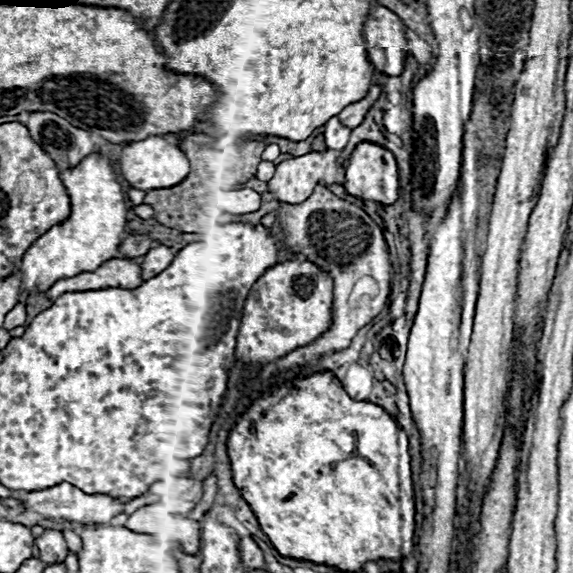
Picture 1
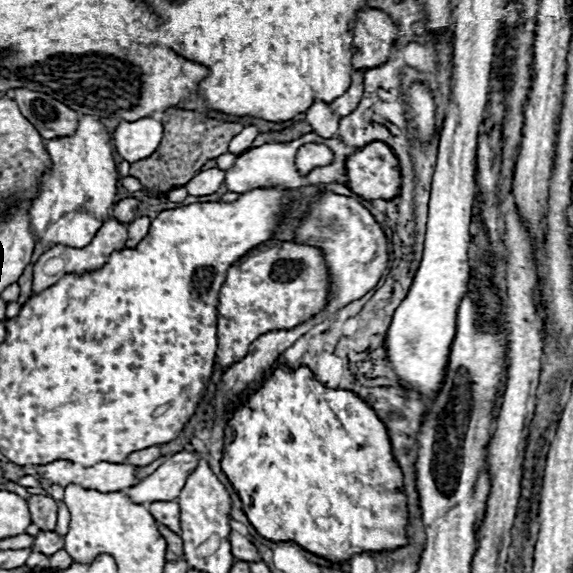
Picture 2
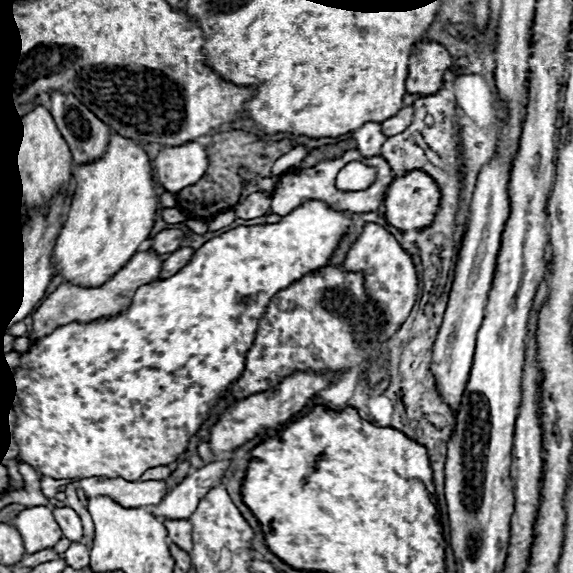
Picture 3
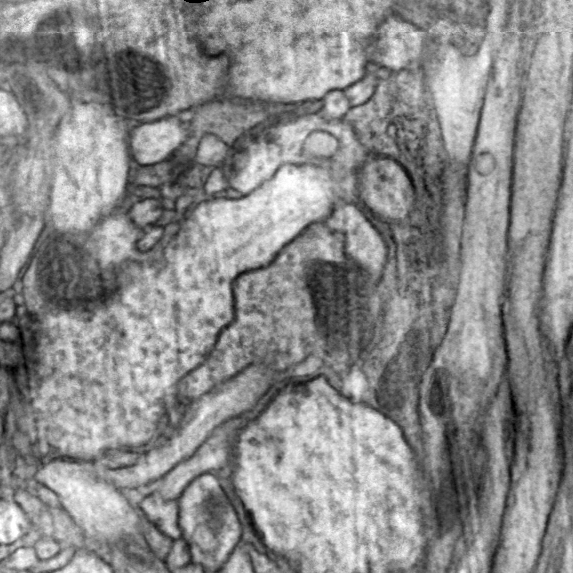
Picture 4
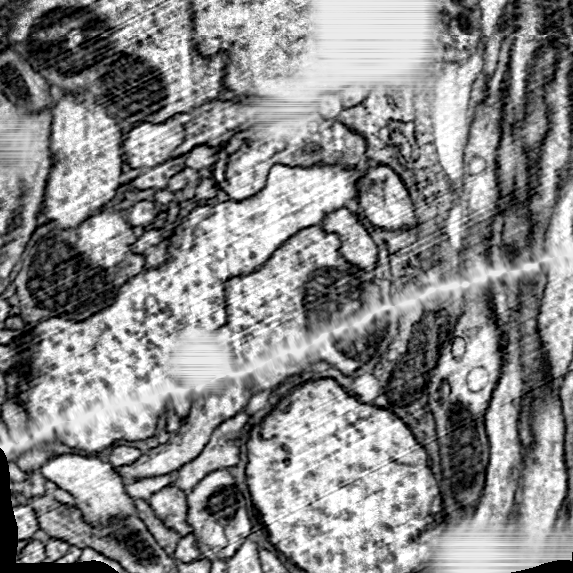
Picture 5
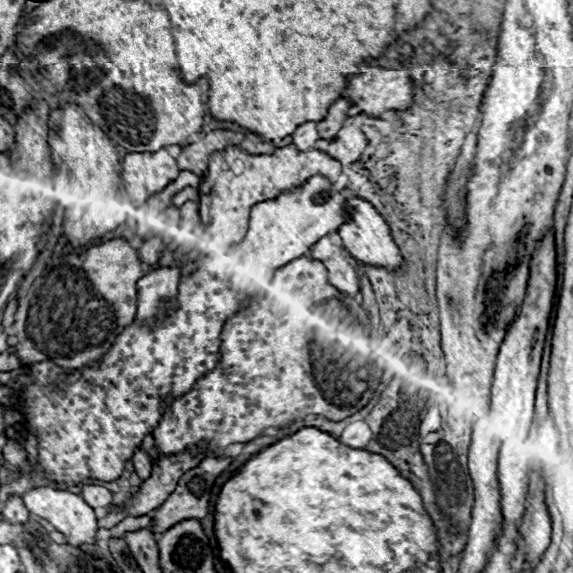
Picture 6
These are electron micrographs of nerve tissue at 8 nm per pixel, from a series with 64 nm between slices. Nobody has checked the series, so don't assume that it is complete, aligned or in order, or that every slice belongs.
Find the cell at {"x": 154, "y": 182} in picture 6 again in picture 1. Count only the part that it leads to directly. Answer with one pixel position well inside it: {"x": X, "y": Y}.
{"x": 153, "y": 164}

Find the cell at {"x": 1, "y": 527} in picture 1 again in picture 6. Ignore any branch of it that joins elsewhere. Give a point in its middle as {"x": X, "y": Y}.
{"x": 1, "y": 563}

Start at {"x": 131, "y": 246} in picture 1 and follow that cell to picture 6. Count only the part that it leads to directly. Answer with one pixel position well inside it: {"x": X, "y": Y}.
{"x": 150, "y": 252}

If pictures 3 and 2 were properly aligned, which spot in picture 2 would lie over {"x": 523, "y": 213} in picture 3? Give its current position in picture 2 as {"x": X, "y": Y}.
{"x": 483, "y": 192}

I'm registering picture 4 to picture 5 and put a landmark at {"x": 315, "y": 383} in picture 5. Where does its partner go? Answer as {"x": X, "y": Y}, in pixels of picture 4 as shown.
{"x": 307, "y": 386}

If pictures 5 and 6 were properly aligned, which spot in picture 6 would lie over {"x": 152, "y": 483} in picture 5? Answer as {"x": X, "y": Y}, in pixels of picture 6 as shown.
{"x": 127, "y": 526}

